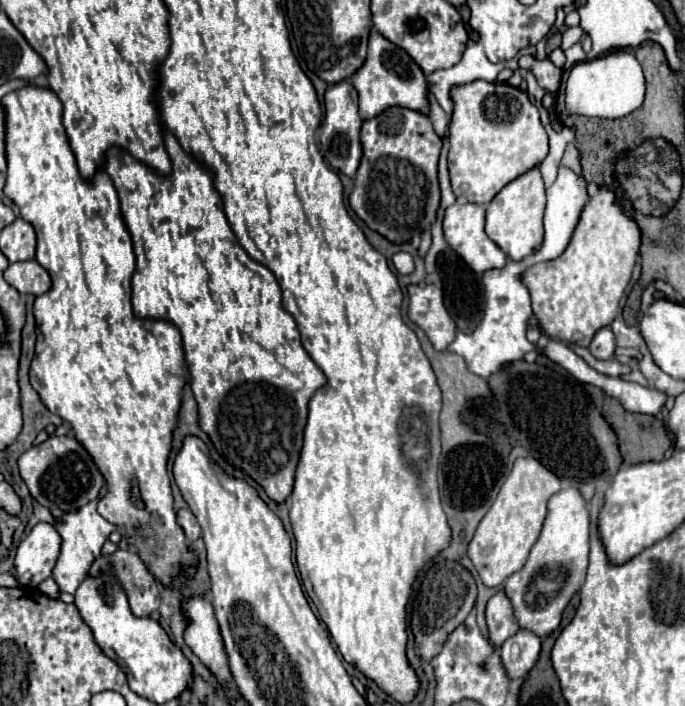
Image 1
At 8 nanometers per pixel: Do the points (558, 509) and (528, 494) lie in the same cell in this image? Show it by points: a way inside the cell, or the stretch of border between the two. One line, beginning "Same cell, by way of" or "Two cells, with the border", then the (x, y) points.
Two cells, with the border (512, 575), (525, 567), (531, 548), (541, 535), (541, 530), (547, 517), (549, 500), (551, 496), (560, 492), (564, 485)

